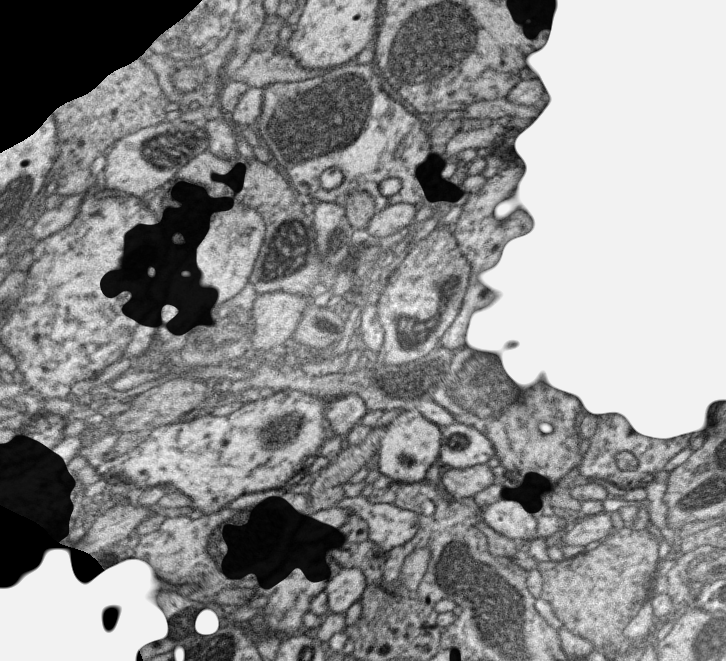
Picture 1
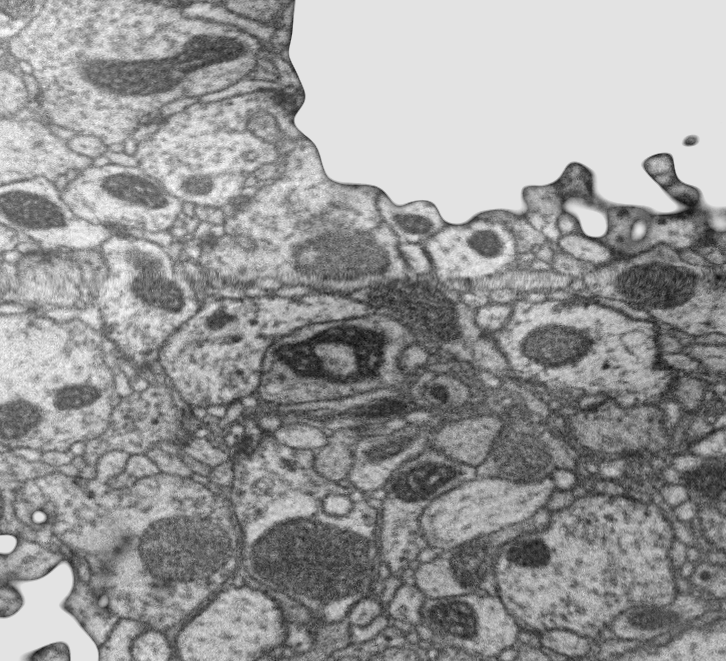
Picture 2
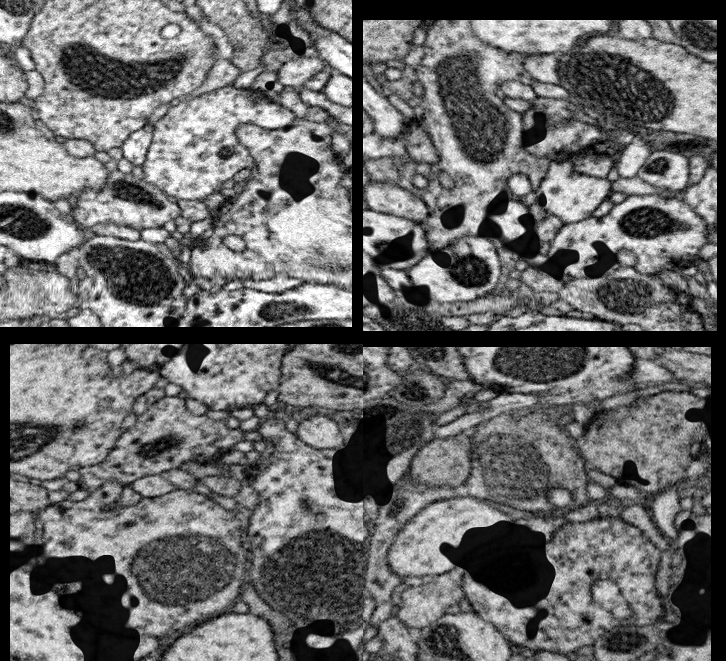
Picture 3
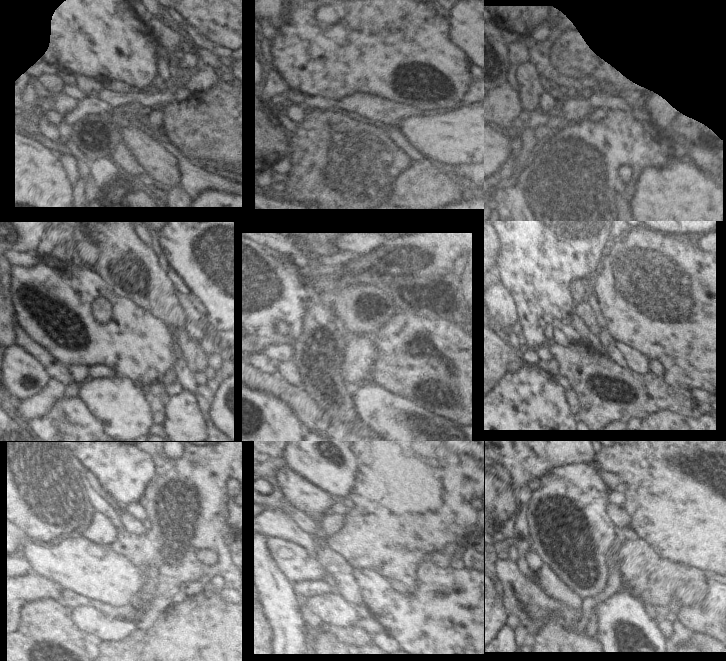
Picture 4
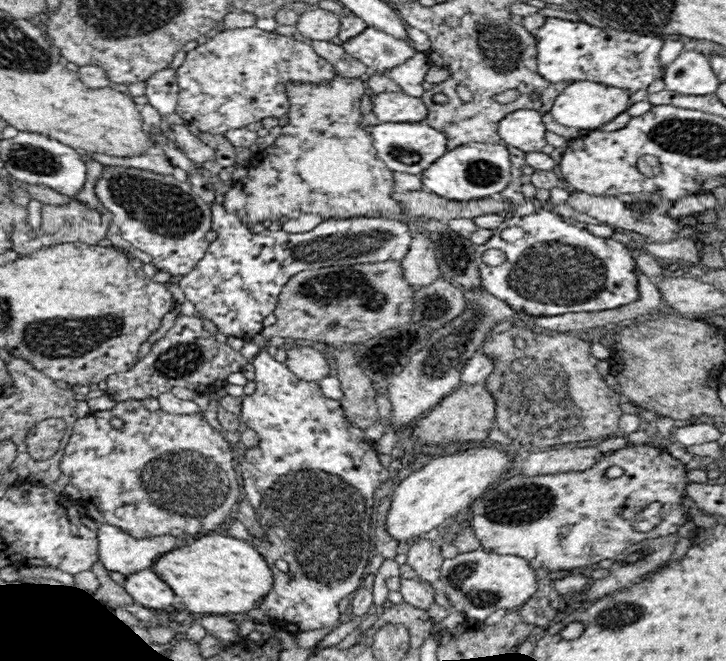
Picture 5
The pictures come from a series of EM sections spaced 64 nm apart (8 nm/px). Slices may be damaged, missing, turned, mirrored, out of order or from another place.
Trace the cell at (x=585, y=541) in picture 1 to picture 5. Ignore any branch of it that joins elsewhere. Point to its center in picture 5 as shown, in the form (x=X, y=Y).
(x=316, y=24)

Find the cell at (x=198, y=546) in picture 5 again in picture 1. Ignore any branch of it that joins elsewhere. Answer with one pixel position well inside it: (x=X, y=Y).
(x=336, y=25)

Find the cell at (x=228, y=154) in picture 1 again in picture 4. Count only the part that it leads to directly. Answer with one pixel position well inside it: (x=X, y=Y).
(x=531, y=87)

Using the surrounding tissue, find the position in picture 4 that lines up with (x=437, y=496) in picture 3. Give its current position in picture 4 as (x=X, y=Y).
(x=438, y=166)

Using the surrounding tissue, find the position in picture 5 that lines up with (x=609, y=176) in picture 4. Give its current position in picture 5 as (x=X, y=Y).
(x=302, y=564)

